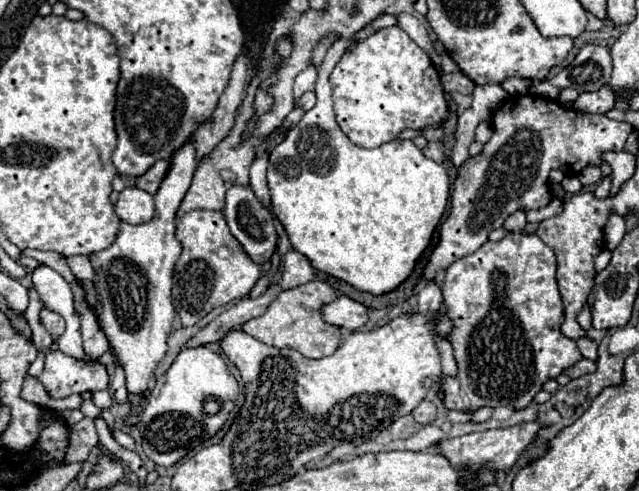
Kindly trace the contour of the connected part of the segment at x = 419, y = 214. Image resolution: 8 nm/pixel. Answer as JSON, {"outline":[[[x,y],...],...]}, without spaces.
{"outline":[[[354,37],[338,39],[328,49],[318,71],[316,105],[304,113],[300,123],[294,125],[286,139],[270,153],[268,187],[274,215],[284,225],[292,247],[306,255],[314,269],[342,279],[358,291],[384,295],[410,277],[420,255],[430,247],[450,199],[450,179],[444,165],[424,157],[412,141],[390,141],[376,149],[362,149],[342,133],[332,111],[328,77],[344,51],[352,45],[356,45]]]}

